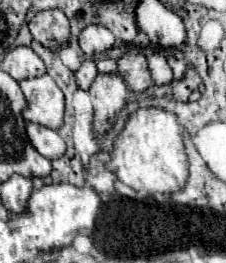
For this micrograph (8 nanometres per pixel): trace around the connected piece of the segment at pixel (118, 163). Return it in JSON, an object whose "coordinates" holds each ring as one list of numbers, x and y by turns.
{"coordinates":[[160,108,132,112,126,128,114,142,114,154,106,168,134,190,160,194,172,194,180,190,188,178,188,160,182,144,182,128,176,116]]}

